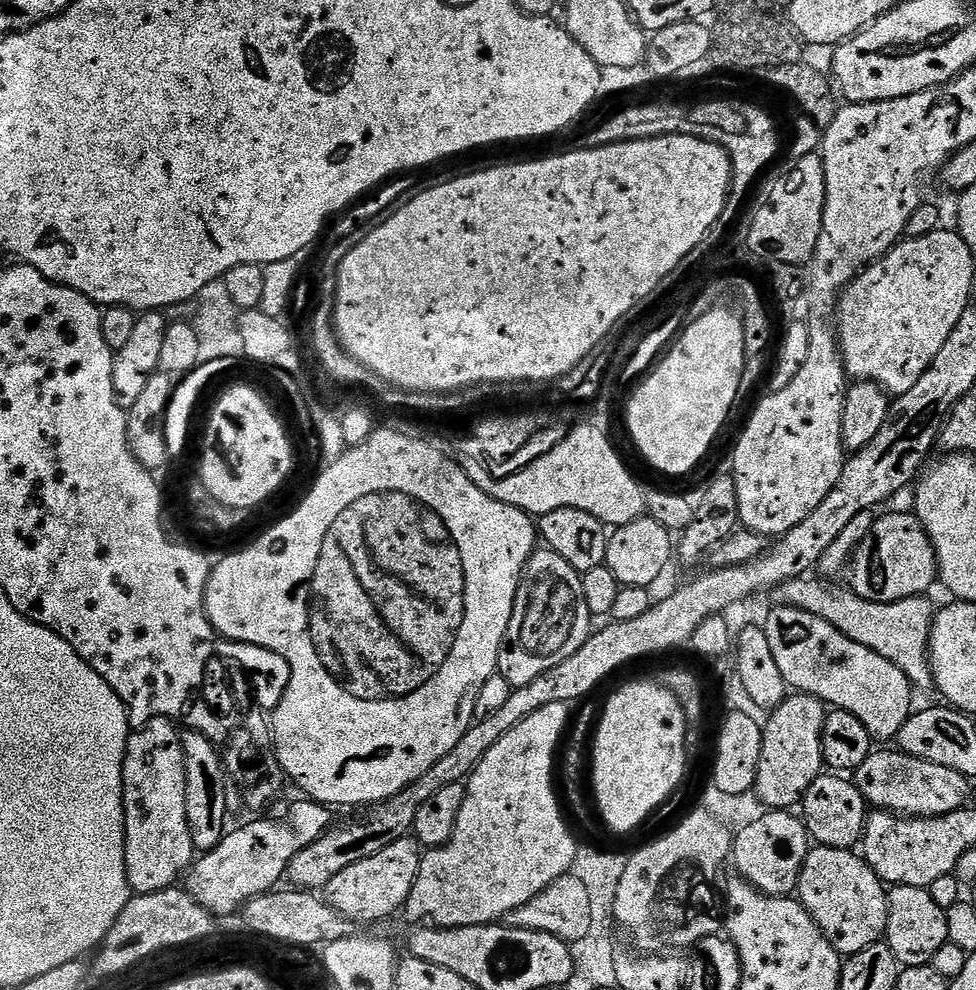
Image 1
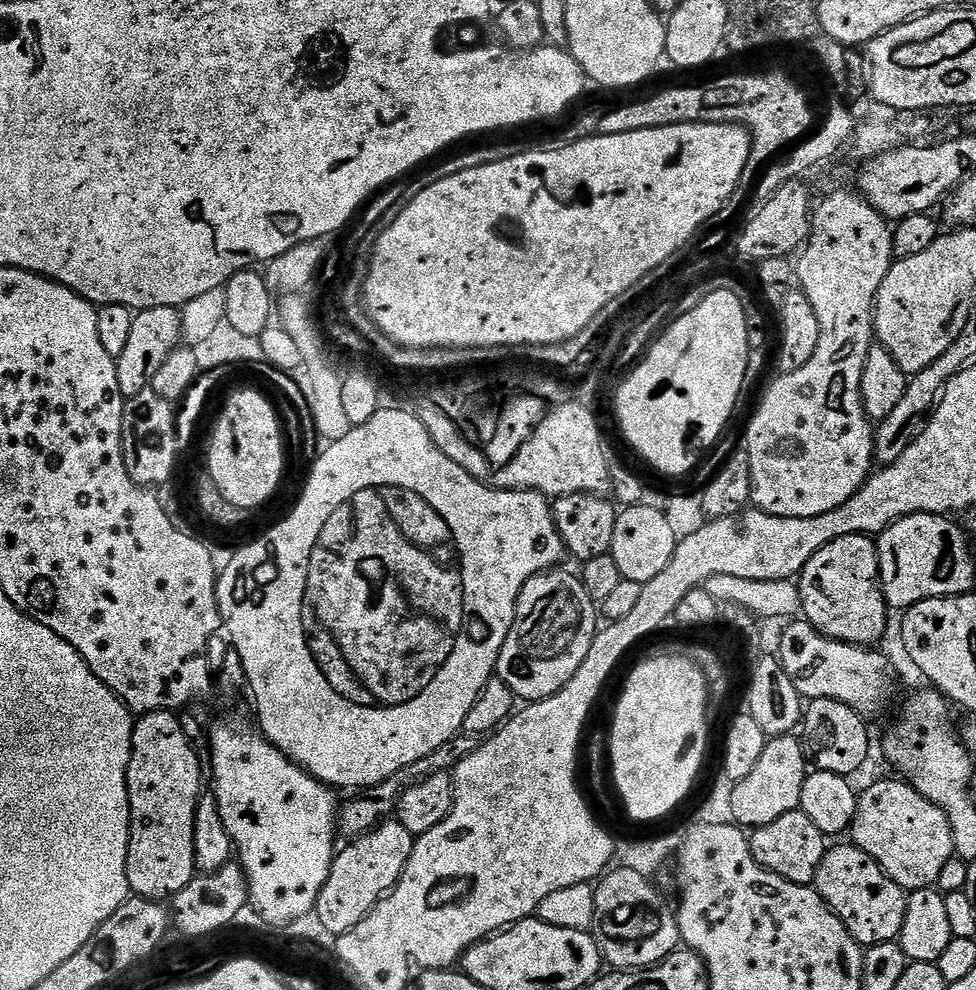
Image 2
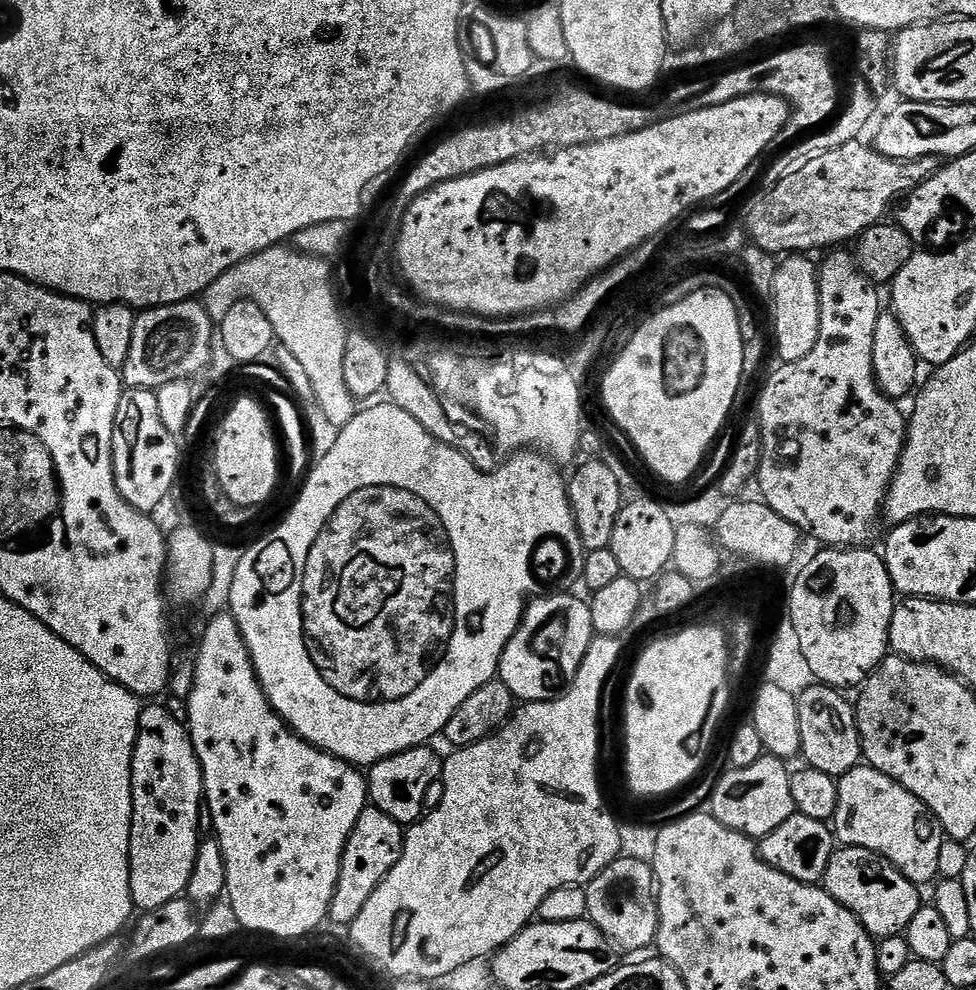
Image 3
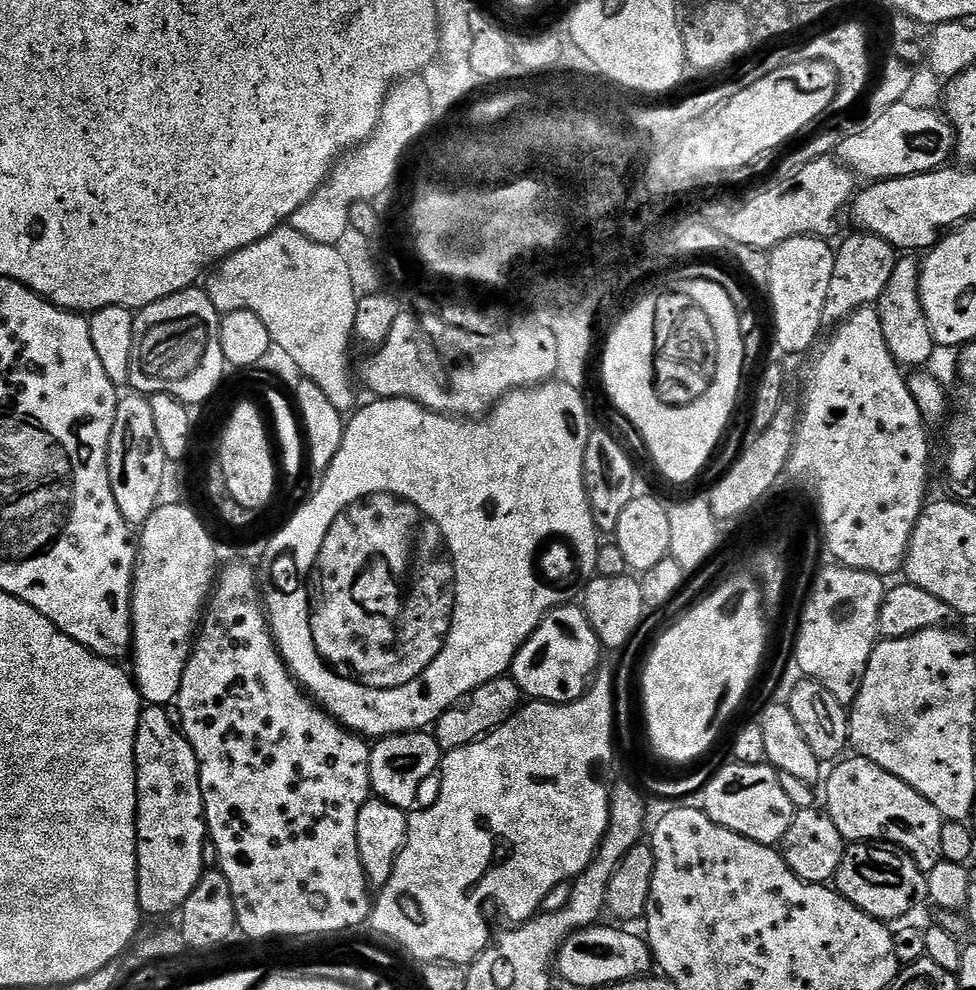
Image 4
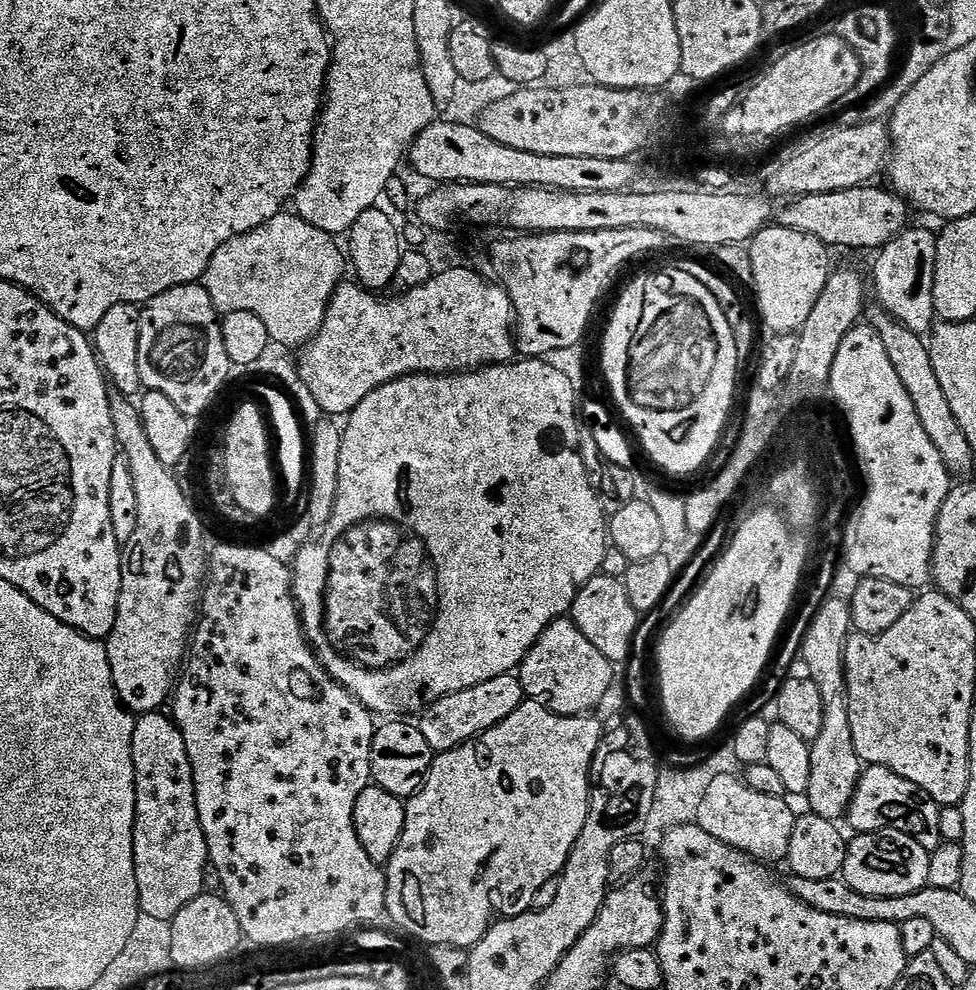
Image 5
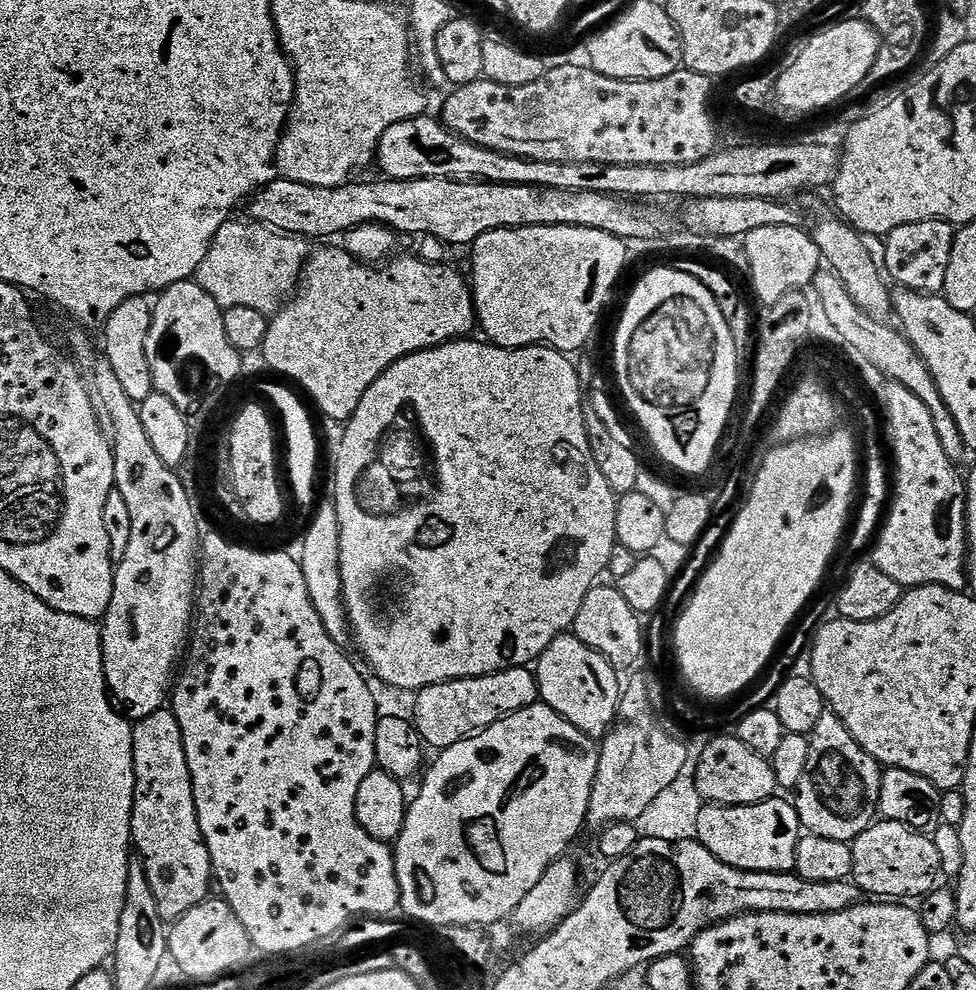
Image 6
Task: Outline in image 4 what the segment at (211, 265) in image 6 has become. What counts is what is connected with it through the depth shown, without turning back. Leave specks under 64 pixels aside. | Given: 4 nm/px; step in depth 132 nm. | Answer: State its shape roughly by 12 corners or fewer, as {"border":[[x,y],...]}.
{"border":[[281,226],[224,257],[217,312],[250,310],[330,398],[357,300],[336,246]]}

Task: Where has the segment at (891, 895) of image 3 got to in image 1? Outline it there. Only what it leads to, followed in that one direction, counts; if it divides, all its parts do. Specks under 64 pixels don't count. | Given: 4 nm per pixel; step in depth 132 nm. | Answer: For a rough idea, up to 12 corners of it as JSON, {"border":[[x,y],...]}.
{"border":[[816,846],[798,899],[847,958],[881,943],[888,888],[846,848]]}

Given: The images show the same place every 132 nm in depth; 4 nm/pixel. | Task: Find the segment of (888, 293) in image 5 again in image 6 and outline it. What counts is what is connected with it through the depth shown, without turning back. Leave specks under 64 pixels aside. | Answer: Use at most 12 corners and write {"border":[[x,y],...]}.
{"border":[[898,226],[883,241],[893,285],[943,293],[956,228]]}

